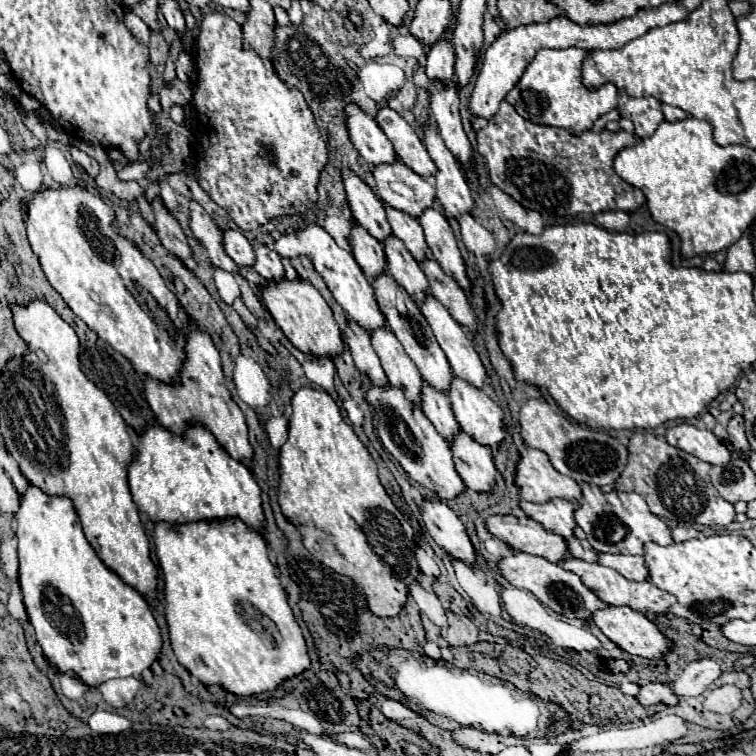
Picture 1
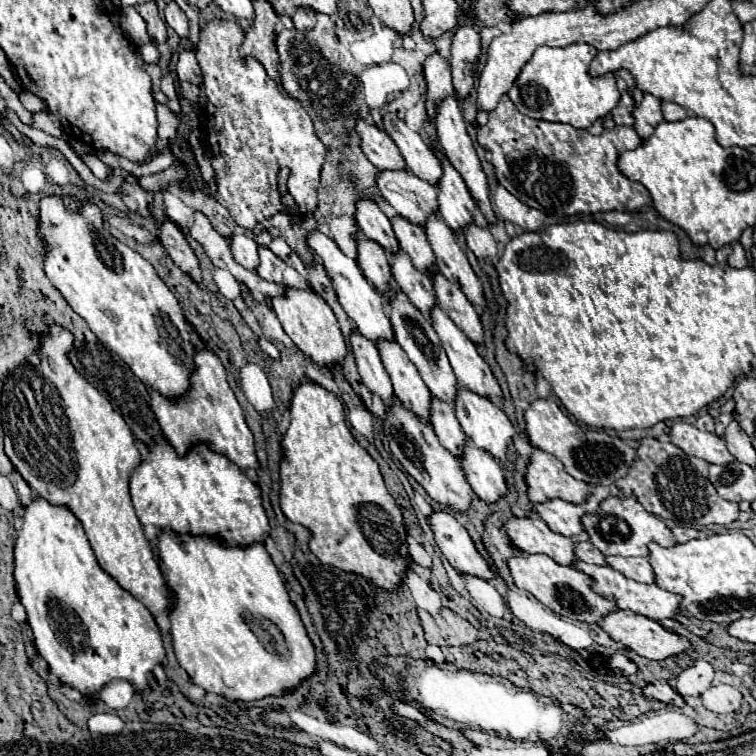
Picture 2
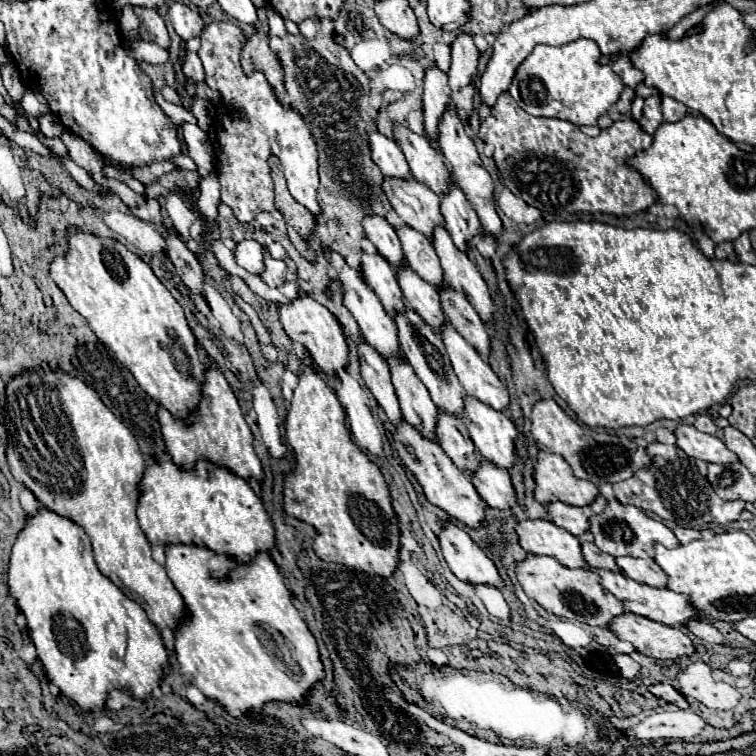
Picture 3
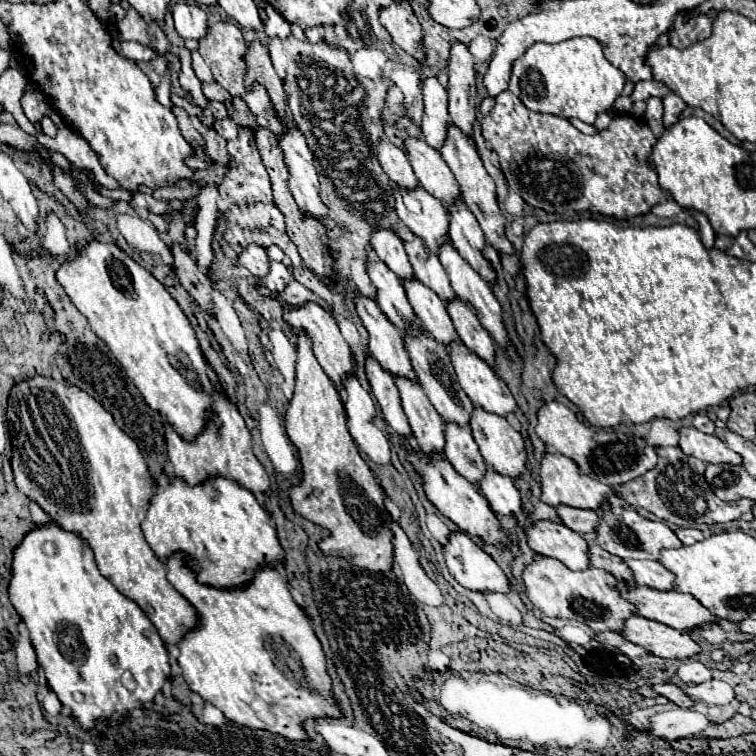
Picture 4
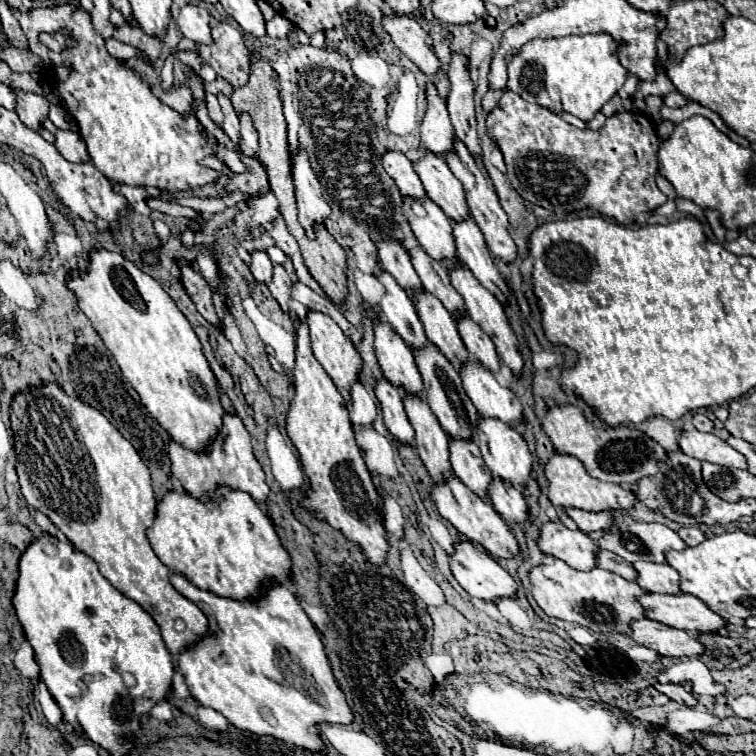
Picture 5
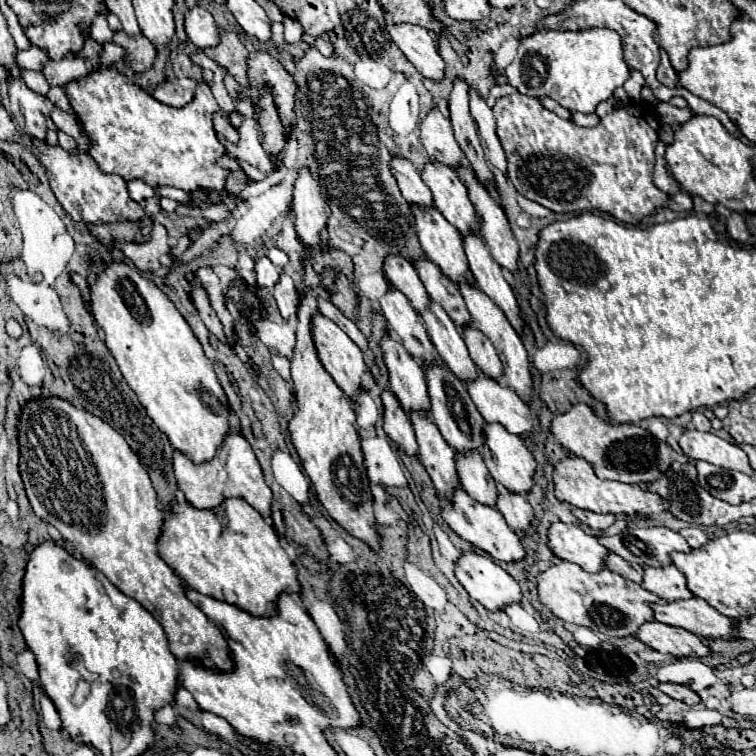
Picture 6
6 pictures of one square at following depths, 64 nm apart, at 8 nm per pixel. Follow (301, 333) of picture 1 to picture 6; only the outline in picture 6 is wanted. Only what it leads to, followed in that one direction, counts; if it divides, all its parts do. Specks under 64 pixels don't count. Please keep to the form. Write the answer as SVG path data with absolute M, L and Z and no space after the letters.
M322 314L312 316L312 338L324 370L346 396L354 398L356 390L362 388L362 374L368 372L362 350L340 330L340 326Z

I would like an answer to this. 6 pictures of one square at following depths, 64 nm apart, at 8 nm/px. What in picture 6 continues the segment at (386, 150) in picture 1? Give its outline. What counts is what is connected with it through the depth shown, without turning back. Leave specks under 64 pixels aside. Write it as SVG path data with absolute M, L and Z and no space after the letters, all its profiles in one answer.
M394 156L390 160L390 168L392 174L400 186L402 196L412 202L412 204L420 204L420 206L432 206L432 192L428 190L428 186L422 182L420 172L416 170L416 166L402 158L402 156Z

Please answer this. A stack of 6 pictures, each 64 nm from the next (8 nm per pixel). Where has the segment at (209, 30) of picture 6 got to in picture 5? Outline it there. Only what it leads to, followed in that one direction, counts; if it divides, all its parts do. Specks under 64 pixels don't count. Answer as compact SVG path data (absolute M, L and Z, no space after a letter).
M186 4L180 8L178 12L178 28L184 34L184 38L194 40L196 44L210 44L212 36L210 36L210 14L200 8L200 6L192 6Z

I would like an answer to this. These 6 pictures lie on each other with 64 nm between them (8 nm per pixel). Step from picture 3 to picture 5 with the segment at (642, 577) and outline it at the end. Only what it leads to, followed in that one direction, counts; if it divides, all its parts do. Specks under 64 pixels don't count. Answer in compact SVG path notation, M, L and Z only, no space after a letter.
M634 562L632 564L638 572L638 586L648 592L658 594L680 594L678 586L678 572L670 568L668 564L656 564L656 562Z

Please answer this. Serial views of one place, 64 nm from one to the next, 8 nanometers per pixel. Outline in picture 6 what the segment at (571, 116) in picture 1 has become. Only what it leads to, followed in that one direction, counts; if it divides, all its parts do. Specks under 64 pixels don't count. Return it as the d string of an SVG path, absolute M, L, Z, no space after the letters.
M592 28L584 32L536 32L520 42L514 62L504 72L508 76L508 84L514 86L520 94L538 100L542 100L544 96L554 98L560 102L560 106L568 108L570 112L582 114L592 114L596 106L602 100L608 100L612 92L622 86L630 76L630 70L622 58L620 36L608 28Z

